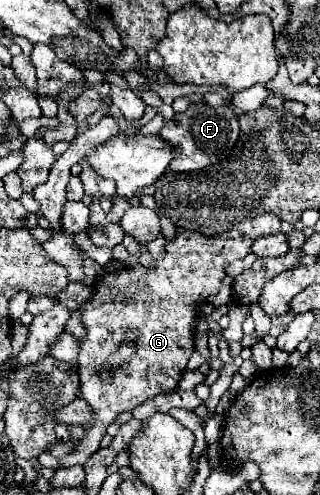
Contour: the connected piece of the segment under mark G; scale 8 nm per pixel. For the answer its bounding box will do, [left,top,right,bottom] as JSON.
[60,214,280,466]

